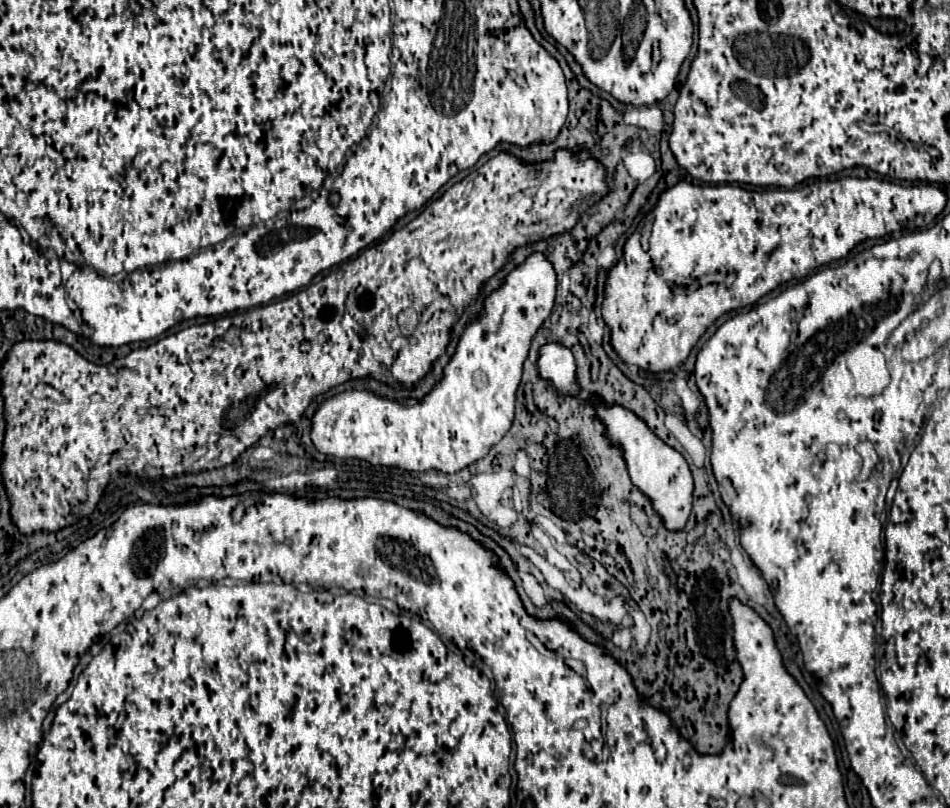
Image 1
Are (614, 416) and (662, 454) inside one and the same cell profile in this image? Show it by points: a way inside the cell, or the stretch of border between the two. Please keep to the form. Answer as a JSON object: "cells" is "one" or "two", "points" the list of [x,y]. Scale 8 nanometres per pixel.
{"cells":"one","points":[[638,434]]}

